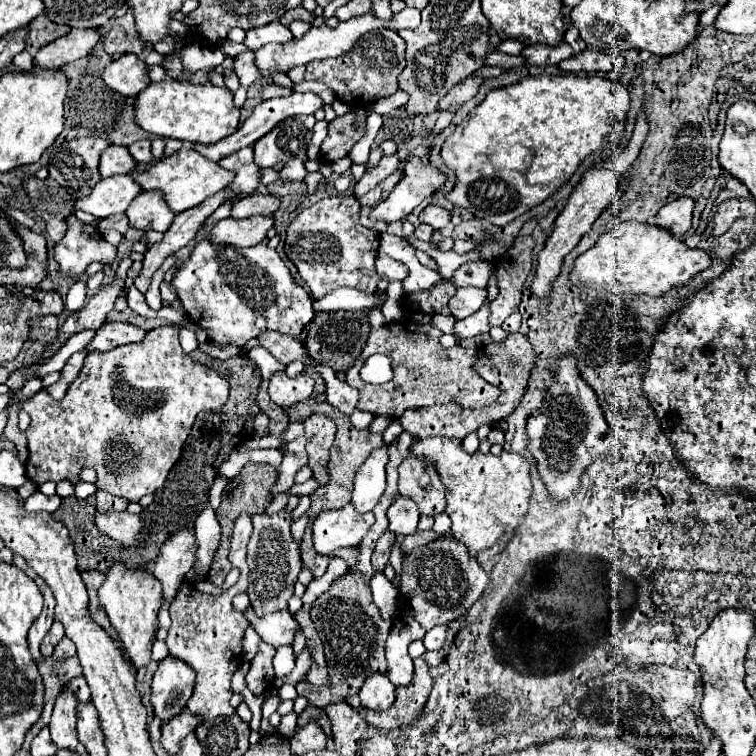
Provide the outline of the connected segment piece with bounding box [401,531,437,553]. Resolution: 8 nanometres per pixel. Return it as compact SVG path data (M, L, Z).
M415 531L403 539L401 549L403 549L403 553L411 553L415 547L425 545L429 541L435 541L435 539L437 539L437 535L433 531Z

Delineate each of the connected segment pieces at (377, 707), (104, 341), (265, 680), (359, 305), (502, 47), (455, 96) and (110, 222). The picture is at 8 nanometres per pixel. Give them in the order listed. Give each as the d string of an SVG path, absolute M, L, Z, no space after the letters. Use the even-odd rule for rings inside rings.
M373 673L361 687L359 699L363 707L373 709L373 711L383 711L389 709L391 703L395 701L395 685L387 679L383 673Z
M105 323L95 337L87 343L85 351L93 353L93 351L111 351L119 345L127 345L127 343L139 343L143 339L145 331L141 327L129 325L129 323Z
M261 641L259 643L259 651L257 651L257 655L251 661L251 669L245 675L245 683L247 683L247 687L255 695L265 693L273 685L273 677L275 677L273 663L271 663L273 661L273 655L275 655L275 649Z
M337 289L321 301L313 300L313 309L317 311L363 311L367 307L381 307L383 301L377 295L367 295L355 289Z
M507 39L507 41L503 41L503 43L499 43L499 45L497 45L497 51L507 53L507 55L521 55L523 45L525 45L525 43L519 43L519 41Z
M469 75L467 79L463 79L463 83L451 87L451 91L437 103L437 111L457 111L463 103L467 103L469 99L473 99L481 87L481 83L485 81L485 77L479 75Z
M111 215L111 217L107 217L107 219L101 219L97 227L99 227L99 231L117 229L117 231L121 231L121 233L127 233L127 229L129 229L125 215Z

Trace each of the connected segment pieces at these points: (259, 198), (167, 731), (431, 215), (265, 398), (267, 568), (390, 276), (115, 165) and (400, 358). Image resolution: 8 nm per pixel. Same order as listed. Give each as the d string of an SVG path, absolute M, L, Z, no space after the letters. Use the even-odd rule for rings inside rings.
M253 193L247 197L241 197L233 203L231 217L233 219L247 219L255 215L275 215L281 207L281 199L277 195L261 195Z
M185 711L177 715L175 719L163 723L163 727L161 727L161 745L165 747L165 751L169 755L175 755L179 751L181 739L187 737L189 733L193 733L200 722L201 720L198 717Z
M427 205L421 213L419 213L419 219L423 223L429 223L433 229L445 229L449 225L449 219L451 219L451 213L443 207L437 207L437 205Z
M263 379L259 385L259 393L257 393L257 405L269 417L269 433L283 433L289 419L277 403L271 403L269 393L267 393L267 385L269 385L269 381Z
M279 511L275 515L253 515L253 535L247 551L249 563L249 589L247 595L255 609L255 615L263 617L267 613L287 609L287 601L293 595L293 585L303 569L299 543L291 537L291 513Z
M385 253L377 255L377 275L385 281L403 281L409 275L409 269L405 263L391 259Z
M111 145L101 153L101 163L99 163L99 173L101 177L111 177L111 175L121 175L121 173L131 173L135 167L135 159L127 151L127 147Z
M393 321L393 323L385 323L379 329L371 329L367 345L365 345L365 349L361 353L365 357L359 357L355 361L355 365L347 371L347 383L351 387L357 387L359 393L361 393L357 409L369 411L373 415L389 415L391 419L397 419L399 415L403 415L405 409L437 405L437 403L449 403L451 401L451 403L459 403L465 409L481 409L481 407L491 405L493 401L497 401L497 397L501 395L499 387L487 383L483 377L479 377L471 369L471 363L475 363L475 359L477 359L477 351L475 349L463 349L461 345L445 348L439 343L439 337L441 337L441 331L437 327L419 325L419 323L413 323L413 321ZM373 353L385 353L391 359L393 379L389 383L385 383L385 385L369 385L369 383L361 381L361 377L359 377L359 371L361 371L363 363Z

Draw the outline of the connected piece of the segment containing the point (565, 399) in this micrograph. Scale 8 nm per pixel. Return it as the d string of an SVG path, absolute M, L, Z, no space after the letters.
M559 359L555 383L547 389L543 407L527 419L529 451L537 459L537 471L545 481L549 495L563 503L579 489L581 473L611 447L611 429L597 403L593 389L577 373L577 361Z

